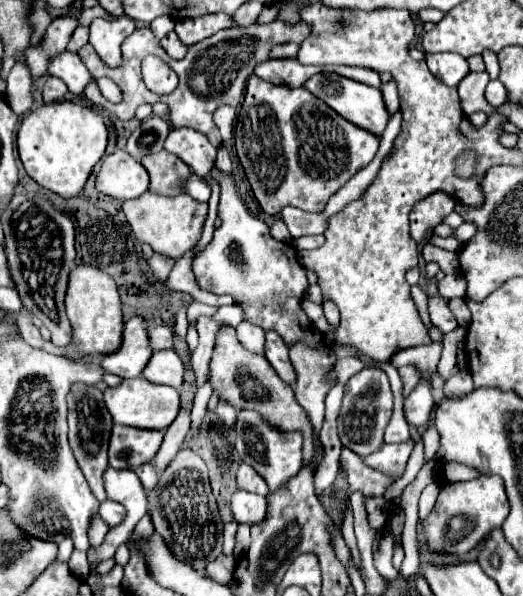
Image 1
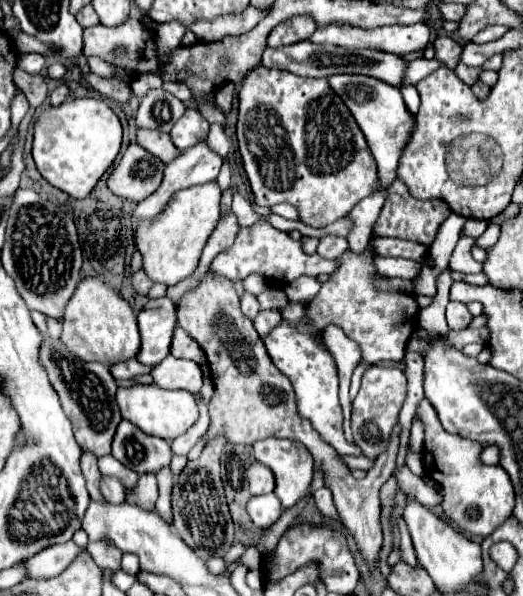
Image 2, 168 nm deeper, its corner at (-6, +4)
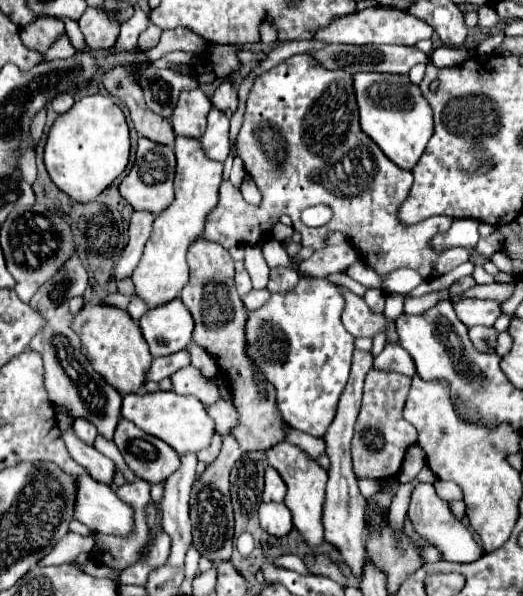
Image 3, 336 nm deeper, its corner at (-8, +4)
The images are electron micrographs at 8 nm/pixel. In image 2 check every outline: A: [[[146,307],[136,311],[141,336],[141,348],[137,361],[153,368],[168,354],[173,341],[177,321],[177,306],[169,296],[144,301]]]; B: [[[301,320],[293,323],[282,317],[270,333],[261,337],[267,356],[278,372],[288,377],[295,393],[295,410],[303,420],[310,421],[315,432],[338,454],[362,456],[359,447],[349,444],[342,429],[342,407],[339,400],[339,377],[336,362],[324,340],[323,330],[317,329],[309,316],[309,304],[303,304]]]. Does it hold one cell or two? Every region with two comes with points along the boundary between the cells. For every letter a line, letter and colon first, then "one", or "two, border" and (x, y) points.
A: one
B: one

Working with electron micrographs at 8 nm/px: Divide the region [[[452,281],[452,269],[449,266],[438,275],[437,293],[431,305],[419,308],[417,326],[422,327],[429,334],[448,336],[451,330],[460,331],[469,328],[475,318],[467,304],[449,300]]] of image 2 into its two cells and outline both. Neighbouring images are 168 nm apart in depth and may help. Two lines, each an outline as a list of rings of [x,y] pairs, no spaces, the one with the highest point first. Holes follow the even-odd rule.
[[[449,266],[438,275],[436,281],[437,293],[433,297],[431,305],[426,308],[419,308],[417,326],[422,327],[429,334],[448,336],[451,331],[445,317],[445,310],[449,303],[452,281],[452,269]]]
[[[449,300],[447,309],[445,310],[445,317],[452,331],[469,328],[471,321],[475,318],[470,313],[467,304],[453,300]]]

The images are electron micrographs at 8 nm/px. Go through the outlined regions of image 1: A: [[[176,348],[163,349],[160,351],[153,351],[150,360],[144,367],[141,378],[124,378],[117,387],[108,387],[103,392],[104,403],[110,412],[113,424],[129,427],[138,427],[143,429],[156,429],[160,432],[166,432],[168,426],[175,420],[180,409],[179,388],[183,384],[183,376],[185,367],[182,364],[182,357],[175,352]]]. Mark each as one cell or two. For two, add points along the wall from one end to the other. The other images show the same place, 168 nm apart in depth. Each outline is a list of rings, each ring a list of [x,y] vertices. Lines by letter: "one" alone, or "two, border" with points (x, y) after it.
A: two, border (141, 378), (155, 383), (168, 384), (178, 390)

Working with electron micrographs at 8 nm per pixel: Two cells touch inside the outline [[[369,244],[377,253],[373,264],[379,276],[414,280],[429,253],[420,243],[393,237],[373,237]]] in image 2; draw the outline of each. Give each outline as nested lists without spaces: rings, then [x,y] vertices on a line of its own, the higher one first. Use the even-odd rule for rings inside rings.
[[[373,237],[369,244],[381,257],[405,258],[425,263],[429,253],[429,248],[420,243],[393,237]]]
[[[376,255],[373,259],[376,274],[414,280],[419,276],[423,263],[405,258],[390,258]]]

